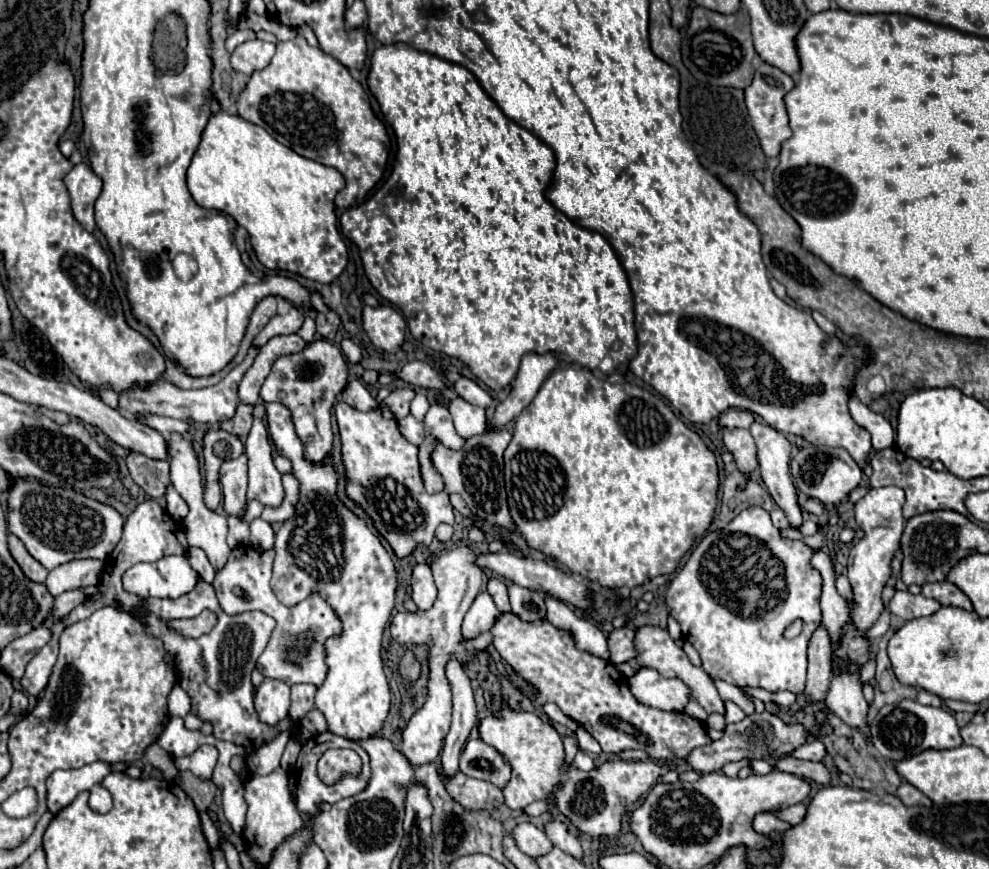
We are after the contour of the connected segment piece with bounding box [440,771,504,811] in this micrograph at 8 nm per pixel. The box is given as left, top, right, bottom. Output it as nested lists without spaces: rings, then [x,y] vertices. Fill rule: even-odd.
[[[460,771],[454,777],[446,777],[444,773],[440,773],[440,777],[444,779],[450,797],[456,803],[460,803],[464,809],[474,809],[474,811],[496,809],[498,807],[498,797],[500,797],[500,805],[504,803],[502,791],[498,793],[496,785],[492,785],[488,781],[468,777]]]

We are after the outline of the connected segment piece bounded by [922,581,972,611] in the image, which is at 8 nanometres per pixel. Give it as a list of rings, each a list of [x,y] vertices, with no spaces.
[[[942,581],[942,583],[924,583],[922,585],[922,595],[924,597],[932,597],[938,599],[942,605],[952,605],[952,607],[960,607],[970,611],[972,603],[970,599],[950,581]]]

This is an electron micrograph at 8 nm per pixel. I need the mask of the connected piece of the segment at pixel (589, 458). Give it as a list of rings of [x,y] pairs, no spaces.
[[[566,367],[556,369],[540,387],[534,401],[520,413],[514,423],[514,437],[504,453],[504,479],[506,479],[506,493],[508,493],[508,509],[512,521],[526,543],[566,565],[572,573],[582,575],[584,579],[610,589],[620,587],[638,587],[648,583],[656,575],[672,575],[682,557],[694,545],[698,537],[706,533],[712,523],[716,511],[716,497],[718,497],[718,467],[714,453],[704,445],[704,441],[690,431],[674,413],[672,409],[654,393],[630,385],[630,383],[610,383],[584,367]]]

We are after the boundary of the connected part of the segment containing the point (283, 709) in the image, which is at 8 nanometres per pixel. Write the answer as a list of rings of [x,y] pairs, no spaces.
[[[264,679],[256,689],[254,707],[262,723],[276,727],[282,719],[288,717],[290,709],[290,687],[284,681]]]

